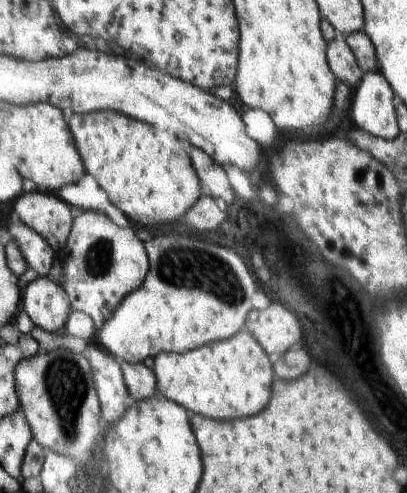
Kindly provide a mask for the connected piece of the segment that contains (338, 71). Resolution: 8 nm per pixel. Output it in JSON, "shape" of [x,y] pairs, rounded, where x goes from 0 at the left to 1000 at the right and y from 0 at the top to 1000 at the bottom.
{"shape":[[[830,65],[816,83],[803,85],[803,122],[830,164],[875,178],[892,150],[865,101],[857,101],[853,71]]]}

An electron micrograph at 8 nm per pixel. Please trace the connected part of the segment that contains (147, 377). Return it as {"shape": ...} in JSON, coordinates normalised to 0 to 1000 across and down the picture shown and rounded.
{"shape":[[[295,734],[310,763],[310,779],[324,815],[342,815],[371,807],[386,799],[386,773],[376,751],[354,738]]]}

